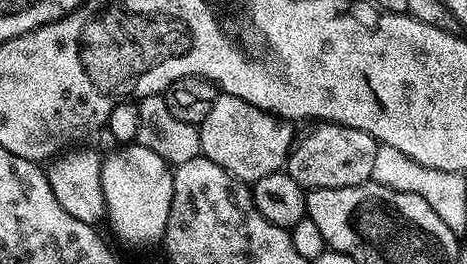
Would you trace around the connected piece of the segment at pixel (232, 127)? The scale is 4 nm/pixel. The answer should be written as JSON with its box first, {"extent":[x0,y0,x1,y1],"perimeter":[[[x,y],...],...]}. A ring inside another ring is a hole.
{"extent":[198,95,293,182],"perimeter":[[[224,95],[213,102],[213,110],[209,110],[202,124],[198,125],[200,150],[202,155],[216,160],[226,172],[238,173],[239,167],[243,167],[242,179],[254,182],[286,165],[287,154],[293,147],[291,128],[288,121],[270,112],[260,112],[252,104],[240,103],[235,97]],[[223,140],[227,140],[228,148],[223,145]]]}

